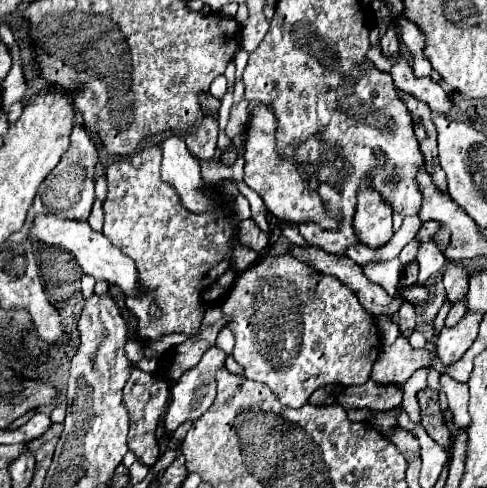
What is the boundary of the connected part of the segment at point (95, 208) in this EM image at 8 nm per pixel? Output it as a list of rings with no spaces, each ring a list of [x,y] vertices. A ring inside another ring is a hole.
[[[95,198],[95,204],[92,206],[91,214],[88,218],[88,223],[90,226],[98,232],[102,232],[103,229],[103,208],[102,208],[102,202]]]

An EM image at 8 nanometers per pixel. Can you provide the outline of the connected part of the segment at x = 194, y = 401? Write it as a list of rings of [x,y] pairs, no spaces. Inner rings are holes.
[[[209,348],[201,362],[185,372],[181,380],[171,388],[171,402],[167,408],[165,428],[173,432],[187,420],[197,420],[215,400],[215,370],[225,362],[225,352]]]

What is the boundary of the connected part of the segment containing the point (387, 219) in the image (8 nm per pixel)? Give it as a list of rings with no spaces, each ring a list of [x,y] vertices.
[[[363,182],[359,190],[353,226],[357,228],[359,240],[369,248],[385,246],[393,238],[391,208],[381,200],[377,192],[373,192],[373,188],[367,182]]]

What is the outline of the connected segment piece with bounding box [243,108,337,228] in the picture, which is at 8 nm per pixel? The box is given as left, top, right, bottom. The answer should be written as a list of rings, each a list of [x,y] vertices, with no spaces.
[[[257,108],[253,112],[253,118],[247,122],[247,128],[245,128],[247,144],[245,144],[243,182],[263,198],[267,210],[273,216],[277,216],[279,220],[287,220],[293,224],[313,220],[313,222],[321,224],[323,228],[337,228],[337,218],[331,218],[325,214],[321,198],[317,196],[317,192],[313,192],[315,188],[311,188],[311,184],[307,186],[303,182],[303,178],[297,172],[297,168],[293,166],[293,162],[279,158],[277,146],[275,146],[275,136],[273,136],[275,128],[277,128],[277,122],[275,122],[275,116],[271,114],[271,110]]]

